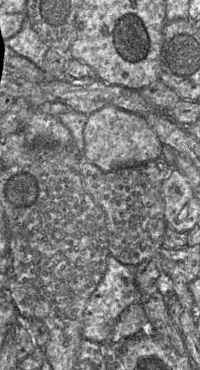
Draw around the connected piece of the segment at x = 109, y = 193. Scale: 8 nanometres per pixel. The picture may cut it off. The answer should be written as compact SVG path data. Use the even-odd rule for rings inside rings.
M84 157L81 158L85 189L106 213L109 251L121 263L137 266L153 258L163 247L167 221L162 185L174 168L174 164L168 164L163 157L159 157L140 165L105 172Z

